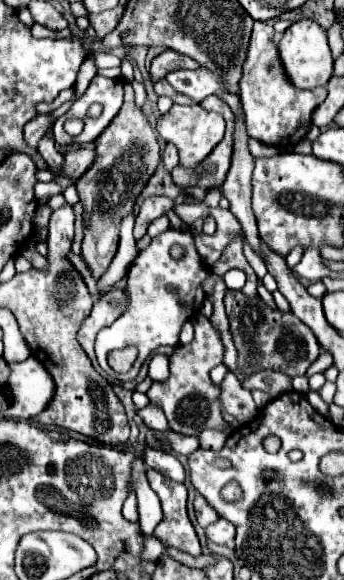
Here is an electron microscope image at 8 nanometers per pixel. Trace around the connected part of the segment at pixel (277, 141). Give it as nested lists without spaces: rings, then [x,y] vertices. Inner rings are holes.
[[[254,22],[248,58],[244,62],[244,76],[240,80],[240,100],[246,114],[248,136],[276,148],[292,148],[312,126],[312,112],[326,98],[326,88],[298,90],[290,84],[278,58],[278,46],[272,40],[274,28],[270,22]]]

